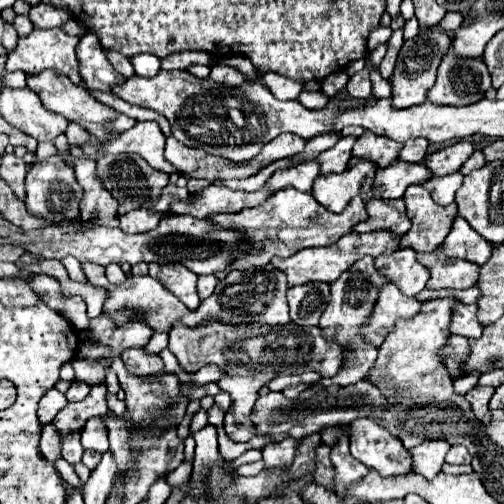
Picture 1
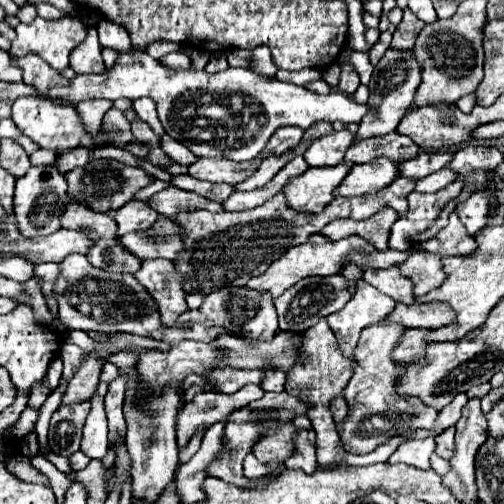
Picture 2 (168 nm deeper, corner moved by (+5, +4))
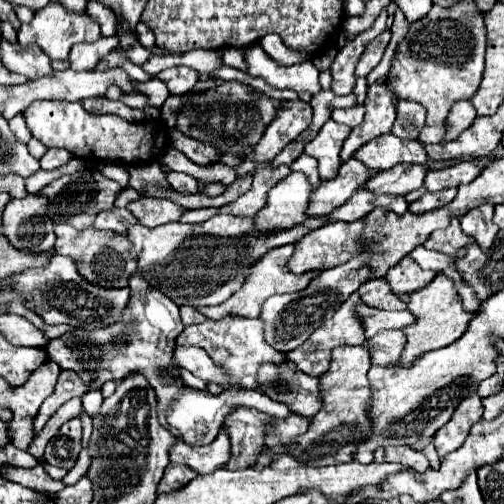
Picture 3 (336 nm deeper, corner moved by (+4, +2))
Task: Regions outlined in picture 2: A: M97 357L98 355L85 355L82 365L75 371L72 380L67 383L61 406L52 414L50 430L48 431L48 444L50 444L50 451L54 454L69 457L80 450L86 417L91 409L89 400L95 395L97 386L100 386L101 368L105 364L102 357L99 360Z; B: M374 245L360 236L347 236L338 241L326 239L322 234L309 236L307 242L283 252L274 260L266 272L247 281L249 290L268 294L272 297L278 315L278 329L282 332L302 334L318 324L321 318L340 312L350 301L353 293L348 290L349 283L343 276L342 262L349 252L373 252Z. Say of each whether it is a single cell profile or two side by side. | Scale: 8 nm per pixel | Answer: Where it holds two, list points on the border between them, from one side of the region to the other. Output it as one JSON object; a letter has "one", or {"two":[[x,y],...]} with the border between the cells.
{"A":{"two":[[88,401],[82,400],[61,405]]},"B":{"two":[[341,270],[331,275],[313,275],[300,279],[273,299]]}}

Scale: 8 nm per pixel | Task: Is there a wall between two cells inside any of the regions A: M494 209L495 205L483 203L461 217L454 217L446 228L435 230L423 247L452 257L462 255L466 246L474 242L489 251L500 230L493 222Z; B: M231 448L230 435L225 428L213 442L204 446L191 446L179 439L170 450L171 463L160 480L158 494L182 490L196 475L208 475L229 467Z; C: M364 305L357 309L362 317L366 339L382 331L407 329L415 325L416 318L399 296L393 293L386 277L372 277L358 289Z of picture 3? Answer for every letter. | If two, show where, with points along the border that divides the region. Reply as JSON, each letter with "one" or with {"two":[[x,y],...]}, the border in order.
{"A":{"two":[[460,217],[460,228],[475,241]]},"B":{"two":[[171,463],[185,464],[196,474]]},"C":{"two":[[364,305],[387,310],[407,309]]}}

